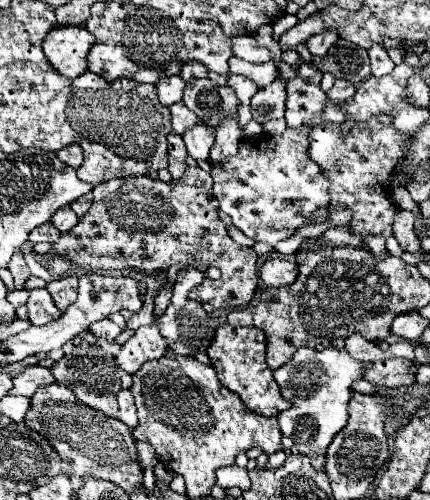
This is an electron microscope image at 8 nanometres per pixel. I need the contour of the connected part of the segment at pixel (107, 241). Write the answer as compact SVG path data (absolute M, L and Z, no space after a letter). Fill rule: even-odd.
M199 166L187 168L183 176L175 180L175 184L155 180L151 176L111 178L93 188L93 204L89 212L79 220L75 228L59 236L53 254L69 258L73 264L81 266L83 270L121 270L121 272L135 270L143 276L155 276L171 268L173 264L183 264L183 268L195 264L215 266L221 270L221 278L219 280L205 278L197 288L189 292L189 298L199 304L209 302L213 308L225 308L225 310L245 308L253 300L255 290L259 286L259 276L257 276L259 256L255 254L253 248L243 248L231 240L217 210L219 204L211 190L211 176Z

